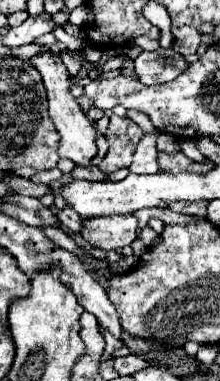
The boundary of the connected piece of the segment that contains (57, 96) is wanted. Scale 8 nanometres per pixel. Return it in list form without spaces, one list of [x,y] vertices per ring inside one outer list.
[[[45,51],[45,53],[37,55],[37,57],[33,57],[31,65],[43,77],[43,85],[45,85],[45,91],[47,91],[47,103],[49,103],[49,117],[55,123],[55,129],[57,129],[57,133],[61,137],[61,141],[59,141],[59,157],[71,159],[75,165],[89,167],[91,159],[97,155],[97,145],[95,145],[97,133],[95,133],[93,123],[89,121],[89,117],[81,109],[81,105],[77,103],[77,99],[69,91],[71,81],[69,81],[69,73],[67,73],[63,61],[57,55]]]

